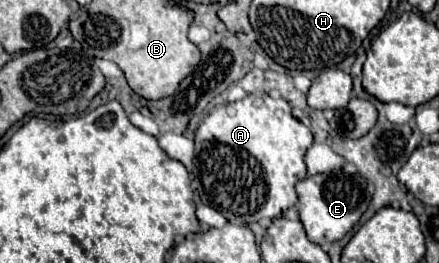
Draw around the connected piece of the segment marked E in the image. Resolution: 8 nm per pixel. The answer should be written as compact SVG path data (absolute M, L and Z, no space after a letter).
M345 171L305 177L301 183L297 183L297 195L299 195L297 205L299 205L301 223L309 239L317 245L339 241L341 237L345 237L371 205L367 179L363 179L361 175L347 175Z

